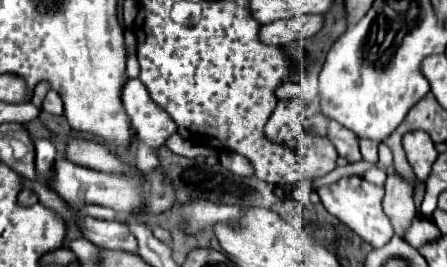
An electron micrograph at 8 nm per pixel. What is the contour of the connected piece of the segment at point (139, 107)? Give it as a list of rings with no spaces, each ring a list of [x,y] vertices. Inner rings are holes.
[[[127,79],[125,85],[123,85],[121,95],[123,95],[123,107],[125,107],[125,111],[127,111],[127,115],[129,115],[131,123],[133,123],[133,129],[135,129],[139,138],[139,149],[137,149],[137,155],[135,155],[135,165],[137,165],[139,171],[151,173],[151,171],[155,171],[157,165],[159,165],[159,159],[157,159],[157,155],[155,155],[155,149],[157,149],[159,145],[163,145],[166,140],[176,132],[177,126],[173,119],[171,119],[161,107],[157,107],[157,105],[151,101],[151,97],[149,97],[145,85],[143,85],[139,79]]]

